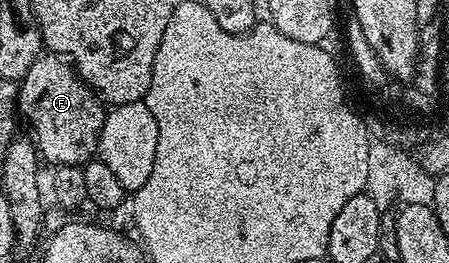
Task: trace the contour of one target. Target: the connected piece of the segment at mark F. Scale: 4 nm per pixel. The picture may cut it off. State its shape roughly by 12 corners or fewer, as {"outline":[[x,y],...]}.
{"outline":[[42,52],[17,103],[50,166],[97,157],[106,110],[66,58]]}

